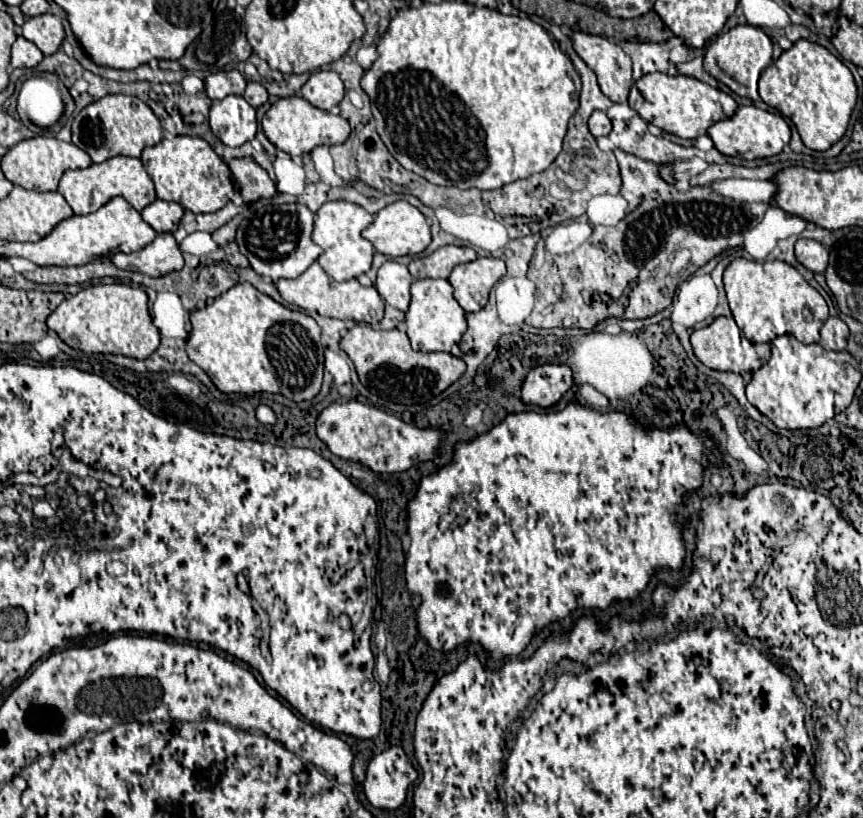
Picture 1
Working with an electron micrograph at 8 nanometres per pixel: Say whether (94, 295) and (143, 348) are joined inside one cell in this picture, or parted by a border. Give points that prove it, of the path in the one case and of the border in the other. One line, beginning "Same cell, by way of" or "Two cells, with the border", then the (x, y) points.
Same cell, by way of (111, 323)

